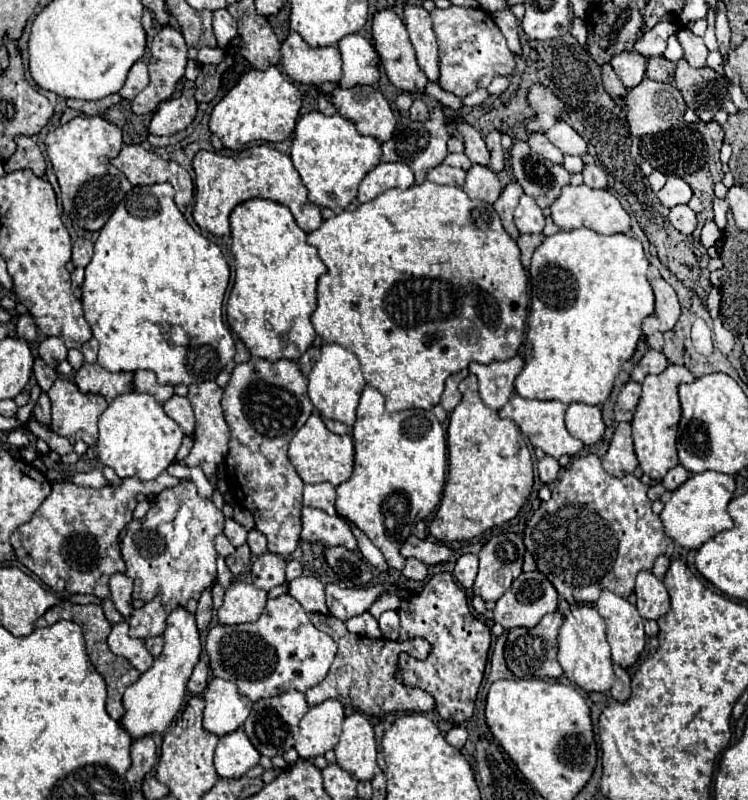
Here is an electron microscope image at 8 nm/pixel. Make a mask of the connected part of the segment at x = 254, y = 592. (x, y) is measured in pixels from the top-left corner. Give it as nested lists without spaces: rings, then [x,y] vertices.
[[[236,582],[226,590],[224,604],[218,610],[220,624],[242,624],[242,622],[256,622],[266,608],[268,592],[256,588],[248,582]]]

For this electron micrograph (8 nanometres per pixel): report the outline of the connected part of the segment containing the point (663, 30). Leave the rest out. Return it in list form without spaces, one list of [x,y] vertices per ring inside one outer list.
[[[658,22],[652,30],[646,30],[644,36],[634,44],[634,50],[640,52],[644,58],[650,56],[662,56],[666,50],[668,36],[676,30],[676,24],[672,22]]]

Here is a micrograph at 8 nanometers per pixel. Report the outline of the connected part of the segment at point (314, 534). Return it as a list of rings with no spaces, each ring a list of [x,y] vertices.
[[[302,508],[302,540],[322,542],[326,546],[346,546],[348,550],[358,550],[358,540],[354,538],[348,522],[340,516],[328,516],[318,508]]]

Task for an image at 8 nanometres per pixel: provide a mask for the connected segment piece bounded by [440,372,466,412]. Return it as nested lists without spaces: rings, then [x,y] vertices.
[[[458,372],[458,374],[452,374],[448,380],[446,380],[446,388],[444,388],[444,394],[442,394],[442,400],[440,400],[440,406],[446,410],[446,412],[452,412],[456,408],[456,404],[462,400],[460,392],[458,392],[458,384],[466,378],[466,372]]]

